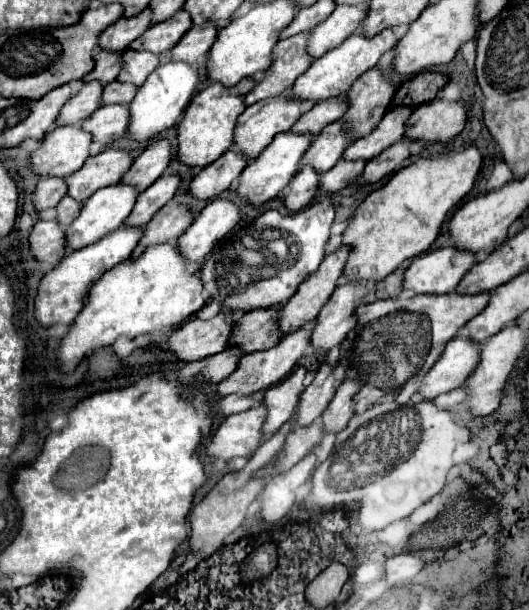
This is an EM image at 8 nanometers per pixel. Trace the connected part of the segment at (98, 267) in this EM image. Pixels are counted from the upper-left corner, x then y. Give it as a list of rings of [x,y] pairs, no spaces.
[[[122,225],[114,233],[100,239],[98,243],[94,243],[86,249],[74,251],[68,257],[64,257],[50,273],[46,273],[42,277],[42,281],[38,285],[38,295],[36,295],[36,301],[34,301],[36,321],[42,327],[50,327],[50,325],[56,325],[56,323],[72,325],[72,321],[76,319],[76,315],[80,313],[80,309],[86,303],[86,293],[90,291],[90,287],[102,277],[102,273],[106,273],[114,265],[118,265],[118,261],[126,261],[126,257],[130,257],[130,253],[134,251],[140,237],[142,237],[140,227]]]

